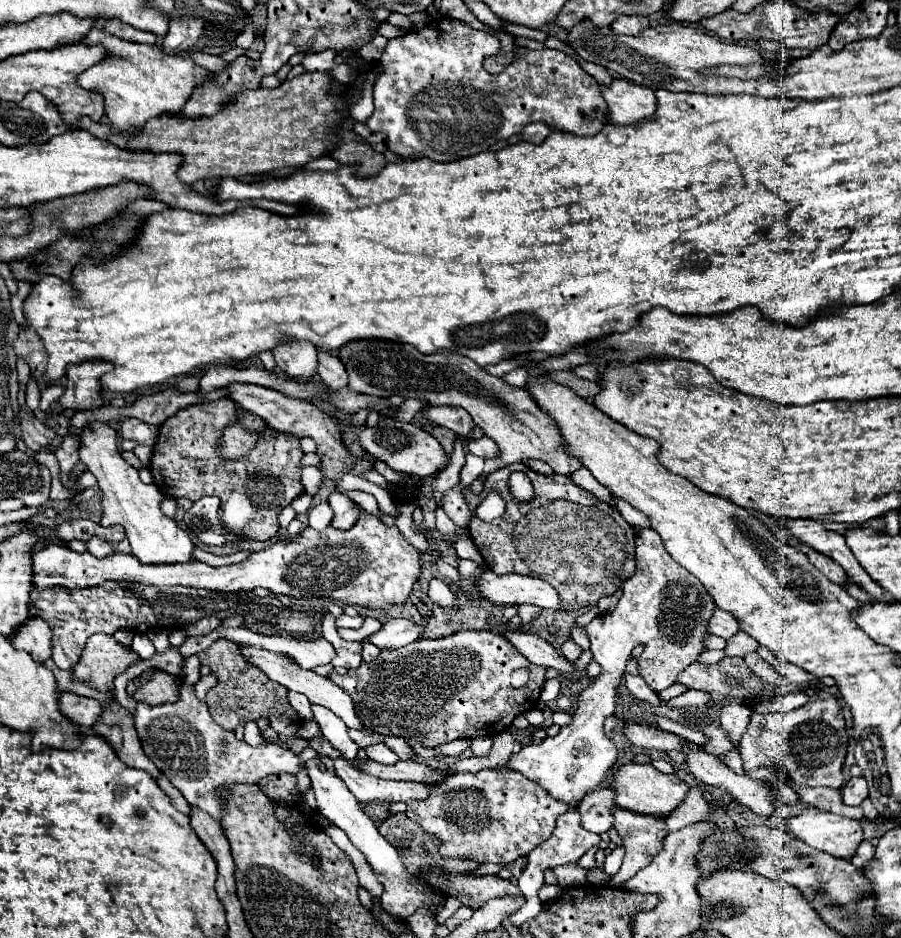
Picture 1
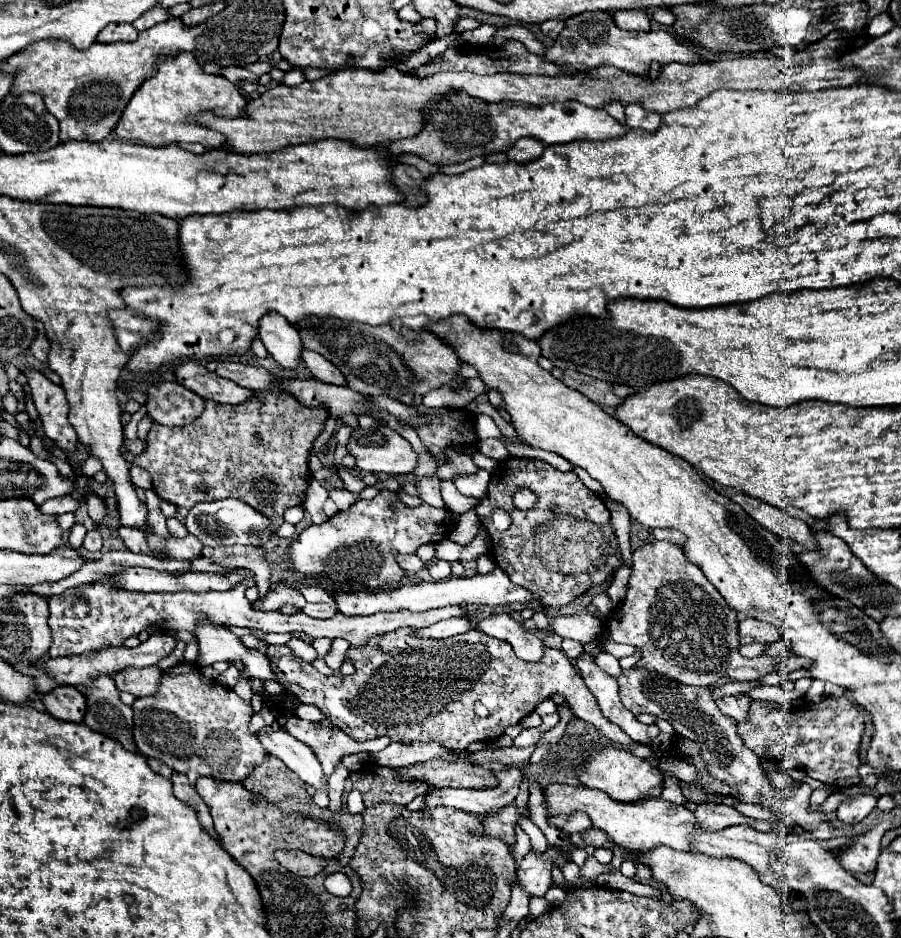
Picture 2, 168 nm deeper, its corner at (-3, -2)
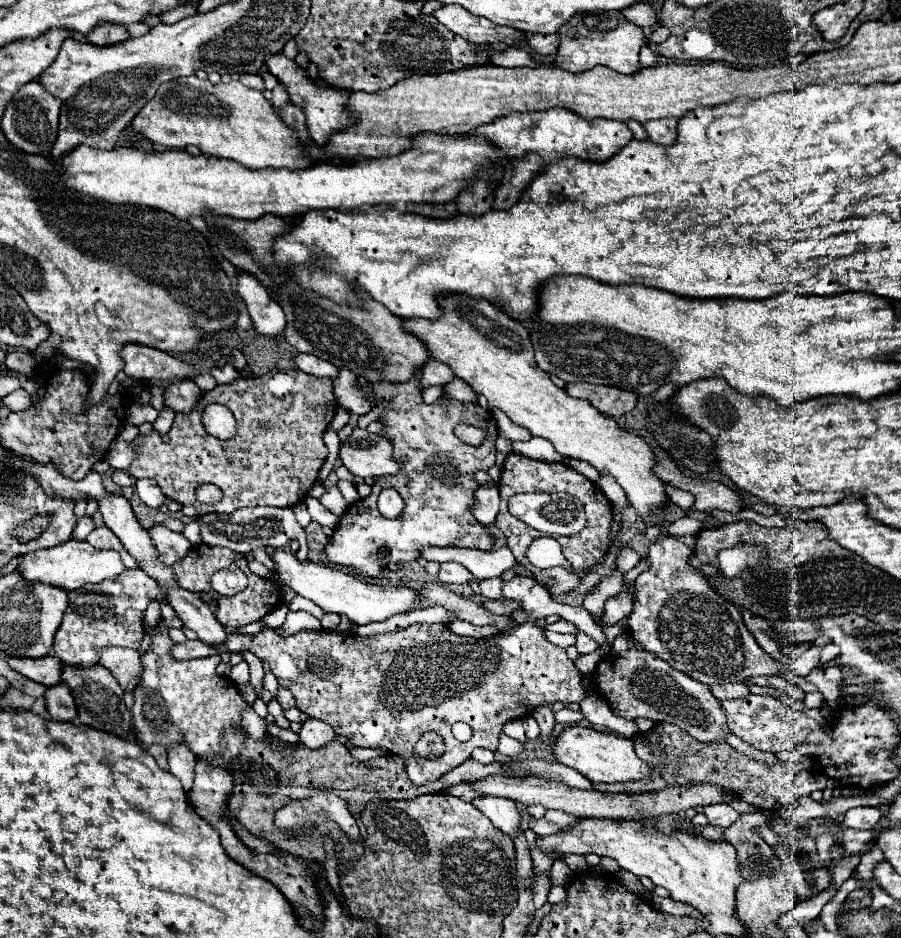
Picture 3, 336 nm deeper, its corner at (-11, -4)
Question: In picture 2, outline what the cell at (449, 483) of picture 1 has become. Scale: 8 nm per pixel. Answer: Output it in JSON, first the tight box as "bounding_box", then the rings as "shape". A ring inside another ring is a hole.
{"bounding_box":[454,469,491,499],"shape":[[[479,469],[476,475],[462,475],[462,477],[454,479],[454,485],[464,495],[484,499],[486,497],[486,491],[488,491],[490,477],[491,474],[488,471]]]}

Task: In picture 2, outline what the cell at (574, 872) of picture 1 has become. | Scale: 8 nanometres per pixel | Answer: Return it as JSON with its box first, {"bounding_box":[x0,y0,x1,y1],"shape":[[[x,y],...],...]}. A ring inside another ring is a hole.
{"bounding_box":[598,871,662,899],"shape":[[[620,871],[616,873],[604,873],[598,877],[598,885],[602,887],[612,887],[612,889],[620,889],[620,891],[628,891],[634,895],[642,895],[642,897],[650,897],[650,899],[660,899],[662,893],[656,887],[632,881],[628,877],[624,877]]]}

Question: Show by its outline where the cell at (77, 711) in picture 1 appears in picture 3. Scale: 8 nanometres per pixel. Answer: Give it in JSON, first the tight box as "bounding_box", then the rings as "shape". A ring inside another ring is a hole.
{"bounding_box":[46,683,76,721],"shape":[[[60,683],[46,689],[46,707],[54,721],[74,721],[76,719],[76,701],[68,685]]]}

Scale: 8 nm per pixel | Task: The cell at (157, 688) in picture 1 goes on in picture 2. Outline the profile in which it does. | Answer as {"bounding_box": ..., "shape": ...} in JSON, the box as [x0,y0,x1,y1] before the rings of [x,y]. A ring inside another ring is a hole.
{"bounding_box":[112,667,160,697],"shape":[[[126,667],[112,675],[116,687],[120,691],[128,691],[134,697],[146,697],[154,695],[160,685],[160,669],[158,667]]]}

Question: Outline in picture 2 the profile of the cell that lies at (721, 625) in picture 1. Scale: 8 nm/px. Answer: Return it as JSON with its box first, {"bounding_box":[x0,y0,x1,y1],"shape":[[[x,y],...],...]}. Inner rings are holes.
{"bounding_box":[740,617,782,643],"shape":[[[742,617],[740,619],[740,639],[742,639],[742,643],[754,643],[754,641],[776,643],[782,639],[782,635],[776,627],[772,627],[768,623],[762,623],[762,621],[756,621],[750,617]]]}

